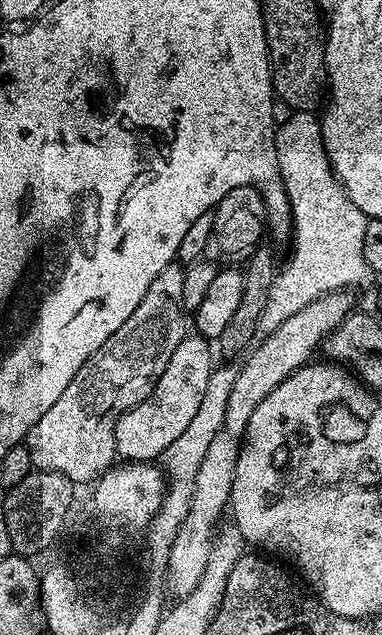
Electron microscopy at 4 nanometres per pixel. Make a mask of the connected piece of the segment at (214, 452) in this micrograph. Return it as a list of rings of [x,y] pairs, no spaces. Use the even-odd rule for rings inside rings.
[[[349,290],[333,291],[312,301],[312,305],[304,305],[300,313],[288,317],[288,321],[281,323],[271,335],[265,336],[261,340],[263,343],[259,342],[245,356],[246,364],[238,367],[238,376],[232,385],[232,393],[228,393],[228,405],[224,408],[224,425],[220,433],[212,437],[212,442],[196,469],[188,506],[181,516],[178,529],[173,532],[174,539],[169,540],[166,586],[171,596],[187,595],[196,589],[196,585],[200,585],[204,565],[208,565],[214,551],[218,518],[221,517],[222,510],[225,512],[230,506],[232,481],[236,481],[236,461],[242,448],[242,434],[246,431],[248,417],[252,417],[252,409],[256,409],[256,405],[260,405],[260,401],[264,401],[264,397],[268,397],[268,393],[272,393],[280,381],[284,381],[293,371],[307,366],[315,358],[314,350],[317,347],[319,350],[328,336],[351,314],[350,295]]]

